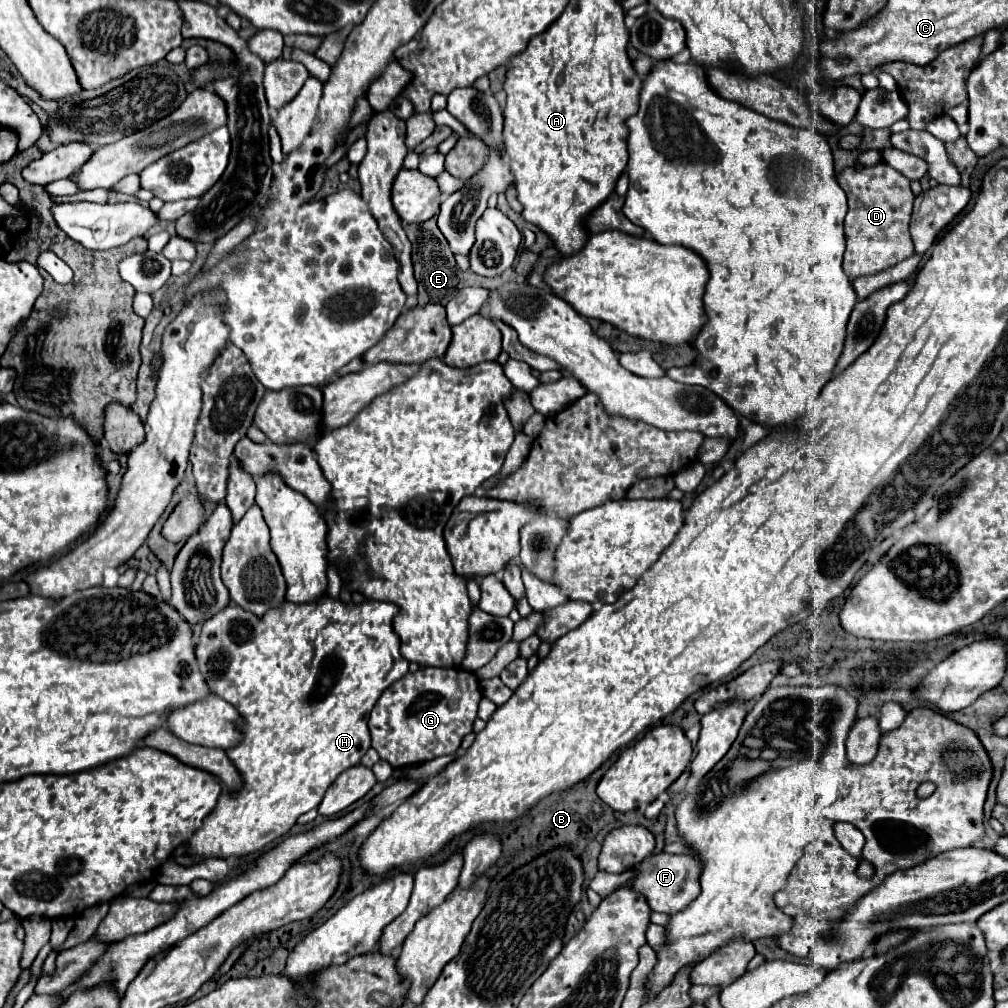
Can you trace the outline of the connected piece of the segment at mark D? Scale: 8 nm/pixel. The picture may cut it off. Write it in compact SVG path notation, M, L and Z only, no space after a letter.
M878 163L876 167L846 167L838 175L838 183L846 193L850 207L844 221L844 273L850 279L858 279L866 275L876 275L908 259L914 253L908 233L908 221L914 203L910 181L886 163Z

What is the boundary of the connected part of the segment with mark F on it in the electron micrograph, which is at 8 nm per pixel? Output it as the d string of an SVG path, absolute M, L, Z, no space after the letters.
M652 855L652 861L638 865L638 877L632 883L640 893L646 895L652 911L678 913L686 909L700 895L700 859L696 855Z

